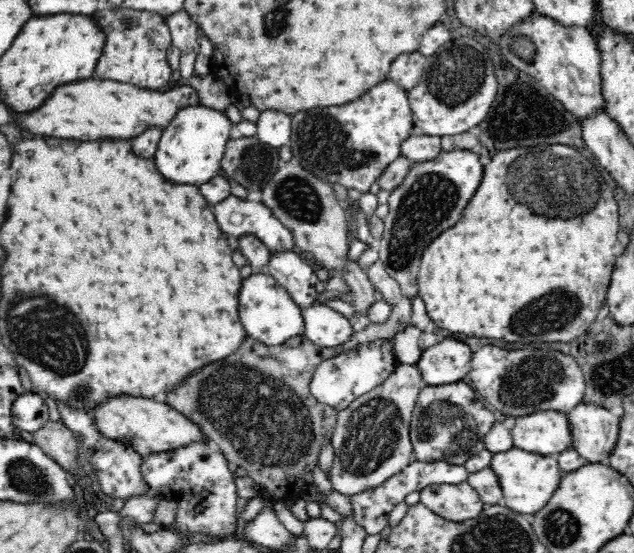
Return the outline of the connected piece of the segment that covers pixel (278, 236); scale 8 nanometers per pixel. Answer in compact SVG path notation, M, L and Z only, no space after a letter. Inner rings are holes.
M230 195L219 205L213 206L216 220L221 230L234 238L240 240L242 237L252 236L268 247L271 253L292 252L297 242L295 234L279 219L274 211L263 201L254 202Z

